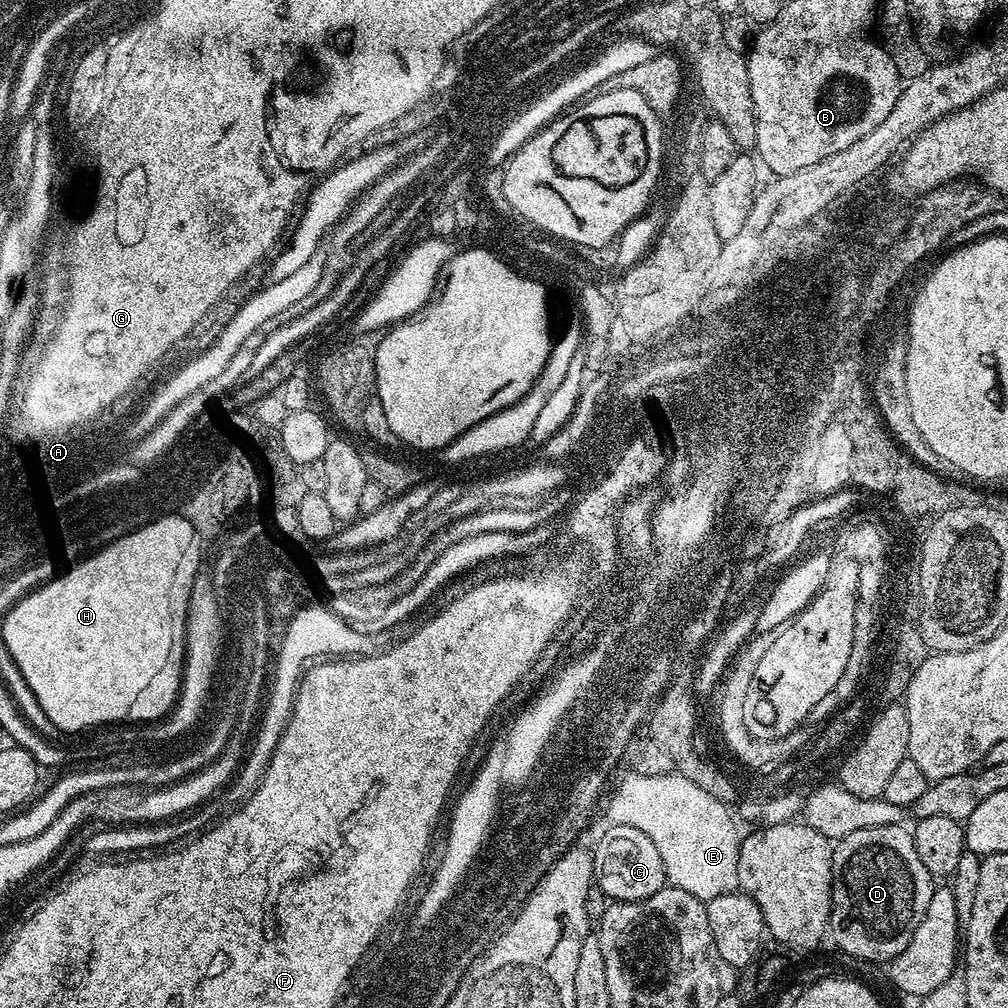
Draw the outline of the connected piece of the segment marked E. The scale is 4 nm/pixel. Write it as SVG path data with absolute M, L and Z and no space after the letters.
M640 772L634 775L623 779L624 792L628 796L622 792L624 798L615 800L609 795L606 806L612 809L612 819L620 808L628 808L624 820L636 822L634 828L642 830L654 842L665 867L667 883L705 902L737 891L742 832L736 829L737 821L734 816L732 821L728 813L729 805L679 774L651 776Z

